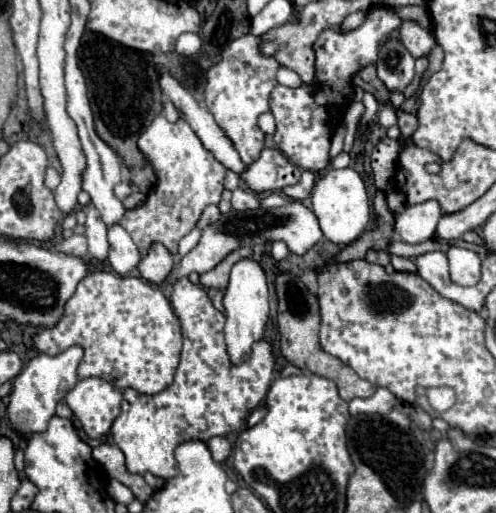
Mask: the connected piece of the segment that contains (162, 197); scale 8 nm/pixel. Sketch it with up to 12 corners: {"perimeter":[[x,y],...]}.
{"perimeter":[[183,118],[139,136],[157,186],[119,224],[141,254],[219,204],[227,168]]}

